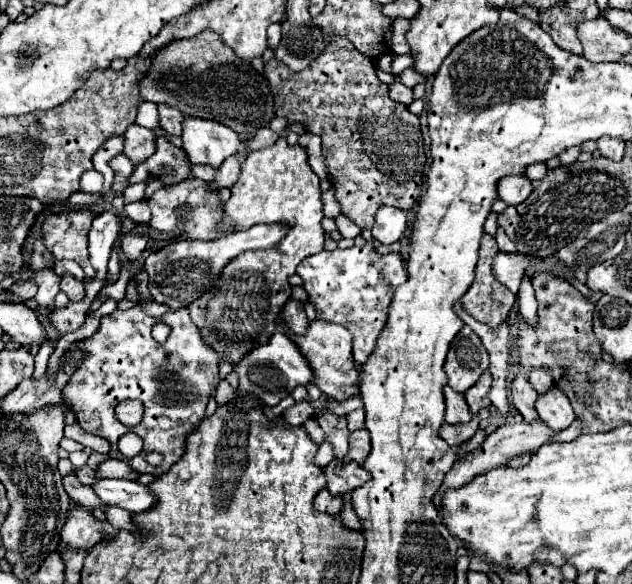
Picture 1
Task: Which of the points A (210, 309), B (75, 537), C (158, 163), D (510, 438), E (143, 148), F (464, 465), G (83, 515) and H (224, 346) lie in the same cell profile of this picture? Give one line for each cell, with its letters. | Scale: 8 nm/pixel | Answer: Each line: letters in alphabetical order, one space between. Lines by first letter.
A H
B G
C
D F
E

